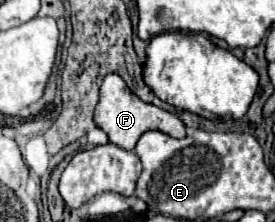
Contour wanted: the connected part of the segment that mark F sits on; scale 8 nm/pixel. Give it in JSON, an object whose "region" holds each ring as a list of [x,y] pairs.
{"region":[[[109,73],[103,79],[101,99],[95,107],[95,123],[97,123],[97,127],[101,127],[109,135],[109,141],[115,143],[121,149],[133,149],[135,143],[139,141],[139,137],[149,129],[163,131],[163,133],[167,133],[171,137],[177,137],[177,139],[187,135],[185,123],[179,119],[179,115],[169,113],[161,107],[155,107],[153,103],[141,101],[135,93],[131,93],[131,89],[125,85],[125,81],[117,73]]]}

